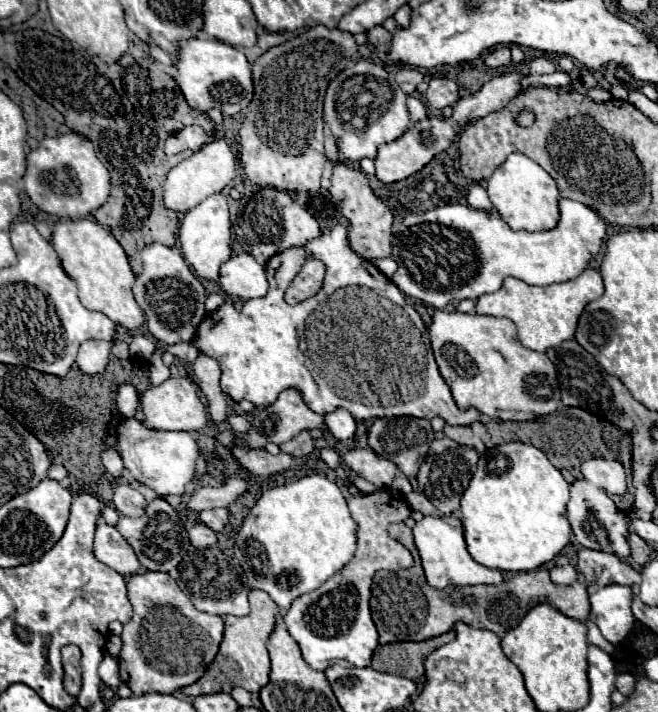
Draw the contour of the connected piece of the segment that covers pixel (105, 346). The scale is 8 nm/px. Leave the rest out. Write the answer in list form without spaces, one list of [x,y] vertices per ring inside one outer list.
[[[85,340],[77,354],[77,366],[85,374],[99,374],[105,370],[111,354],[111,342],[107,340]]]

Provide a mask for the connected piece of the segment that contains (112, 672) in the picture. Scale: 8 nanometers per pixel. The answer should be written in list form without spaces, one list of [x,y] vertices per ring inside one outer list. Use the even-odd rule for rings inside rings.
[[[107,654],[107,656],[103,658],[101,666],[99,666],[99,676],[101,676],[101,680],[103,680],[107,686],[117,688],[117,686],[121,684],[121,678],[119,678],[119,662],[117,662],[117,658],[113,658],[113,656]]]

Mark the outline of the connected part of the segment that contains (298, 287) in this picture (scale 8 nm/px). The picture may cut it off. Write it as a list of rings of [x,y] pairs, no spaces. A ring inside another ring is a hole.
[[[307,258],[307,262],[287,288],[287,304],[297,304],[319,292],[325,278],[325,264],[317,258]]]

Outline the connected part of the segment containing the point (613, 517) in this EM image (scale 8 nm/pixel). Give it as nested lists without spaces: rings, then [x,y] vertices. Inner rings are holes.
[[[565,469],[561,470],[561,473],[569,484],[573,483],[571,500],[567,502],[567,518],[569,518],[569,524],[573,528],[577,542],[583,548],[615,554],[617,558],[621,558],[623,562],[629,564],[631,562],[631,550],[629,550],[629,534],[631,532],[627,528],[625,512],[621,512],[613,504],[613,500],[609,498],[609,494],[603,488],[599,488],[587,480],[575,480],[574,476]]]

